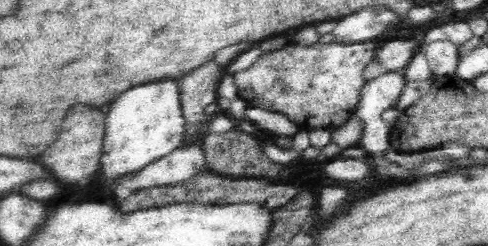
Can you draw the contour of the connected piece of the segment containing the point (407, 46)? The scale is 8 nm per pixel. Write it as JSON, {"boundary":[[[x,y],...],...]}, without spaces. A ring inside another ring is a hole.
{"boundary":[[[385,40],[376,51],[375,61],[381,63],[387,73],[403,71],[418,50],[415,40]]]}

